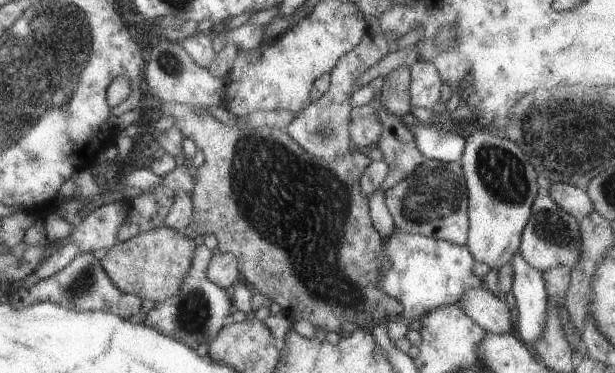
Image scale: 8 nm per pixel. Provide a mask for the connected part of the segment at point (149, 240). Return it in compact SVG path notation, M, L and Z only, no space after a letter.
M160 225L128 240L117 242L107 253L98 257L105 275L120 292L157 304L179 291L184 277L188 275L197 243L196 239L186 238L179 231Z

